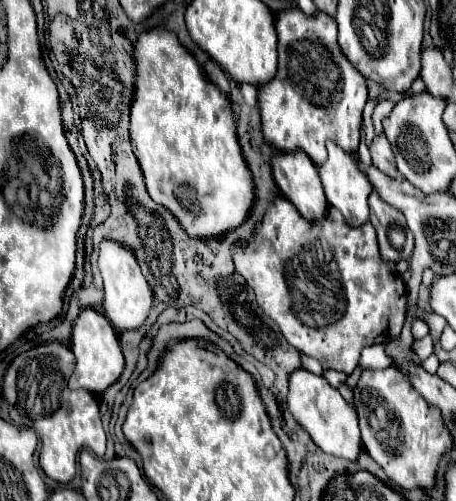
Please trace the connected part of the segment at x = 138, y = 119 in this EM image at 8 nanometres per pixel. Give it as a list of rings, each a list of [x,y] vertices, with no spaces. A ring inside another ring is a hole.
[[[145,30],[135,44],[135,96],[131,104],[131,146],[145,176],[147,192],[153,202],[173,212],[189,236],[221,236],[243,224],[255,200],[253,180],[245,166],[231,102],[221,90],[205,78],[197,60],[167,30]]]

